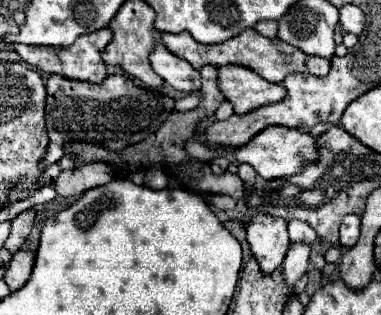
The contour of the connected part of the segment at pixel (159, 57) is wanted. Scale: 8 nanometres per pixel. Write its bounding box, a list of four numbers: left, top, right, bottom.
[150,38,200,92]

